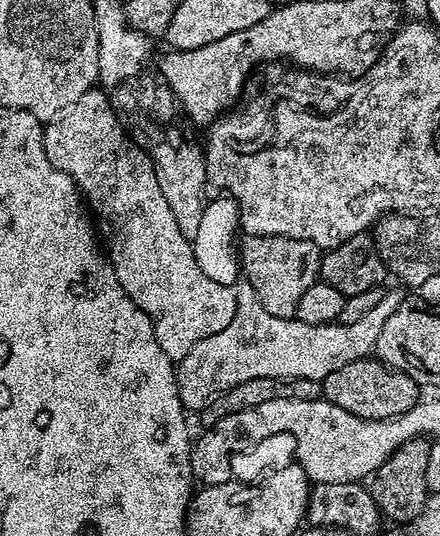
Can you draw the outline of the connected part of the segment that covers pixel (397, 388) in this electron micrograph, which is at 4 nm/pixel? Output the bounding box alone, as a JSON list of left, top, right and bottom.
[321,358,421,420]

